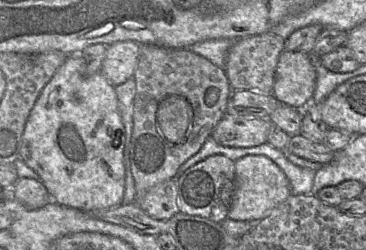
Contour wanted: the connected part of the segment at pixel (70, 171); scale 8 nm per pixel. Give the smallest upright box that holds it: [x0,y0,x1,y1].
[19,54,125,212]

